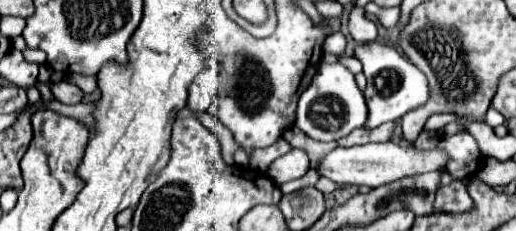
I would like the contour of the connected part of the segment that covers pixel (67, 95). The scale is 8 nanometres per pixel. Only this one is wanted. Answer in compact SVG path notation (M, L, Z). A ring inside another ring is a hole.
M60 81L60 83L54 83L52 85L52 93L54 97L60 101L60 103L66 103L66 105L76 105L82 101L84 93L70 81Z

